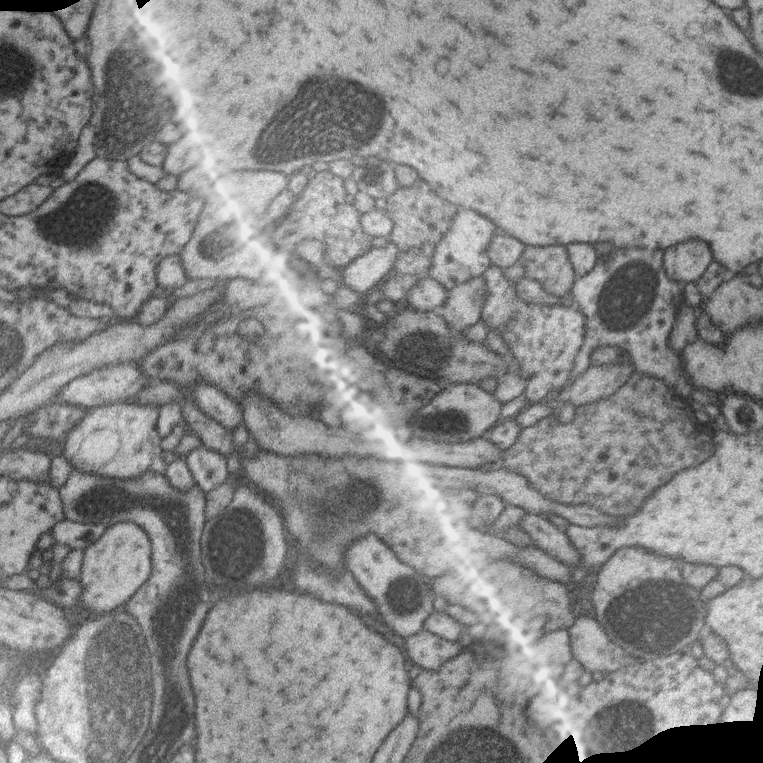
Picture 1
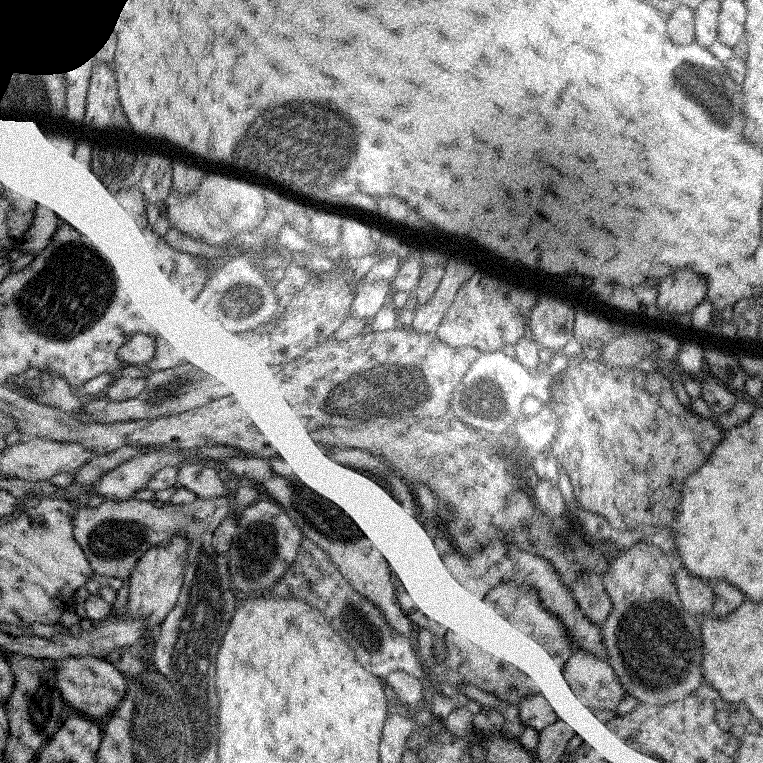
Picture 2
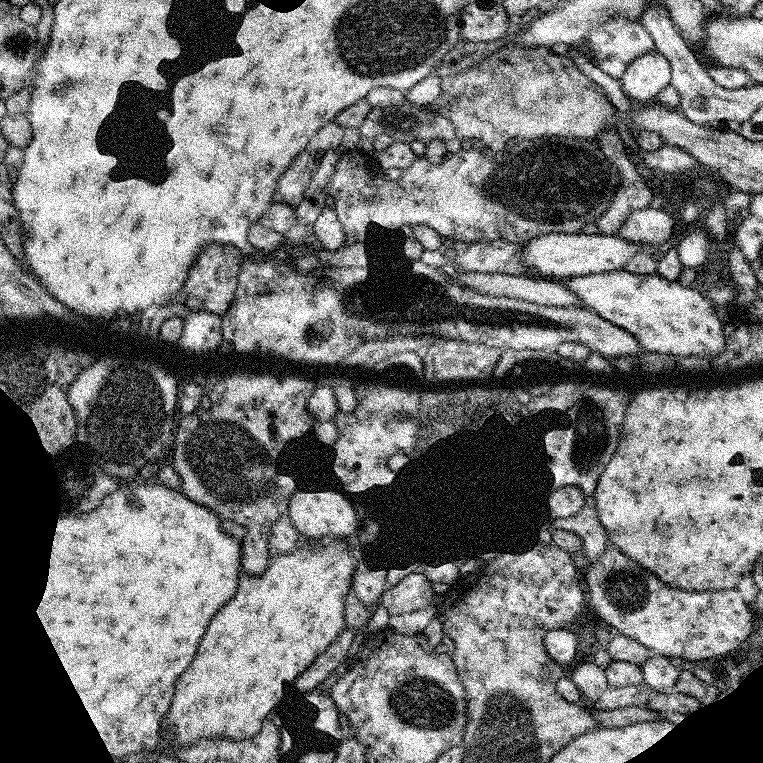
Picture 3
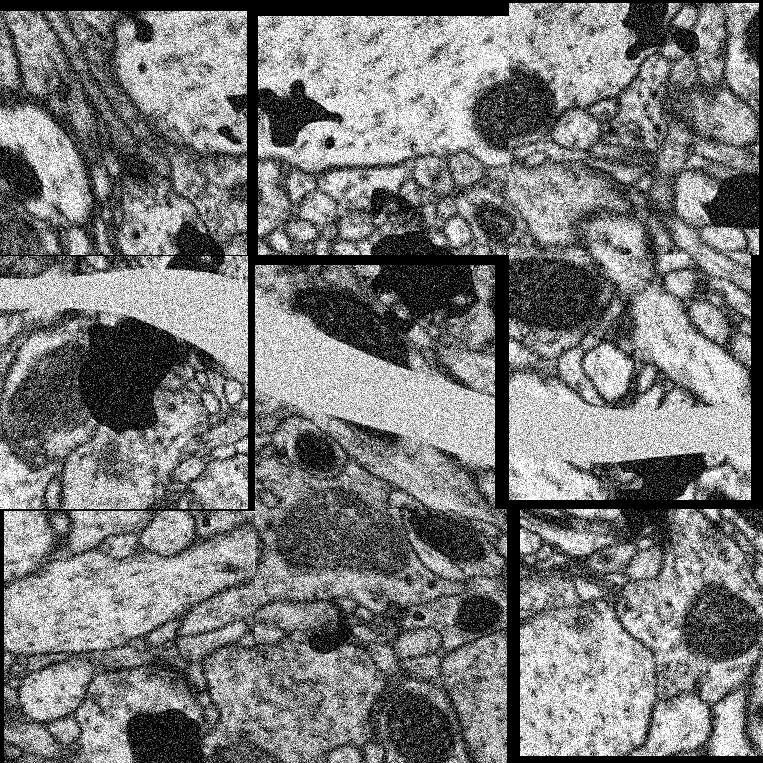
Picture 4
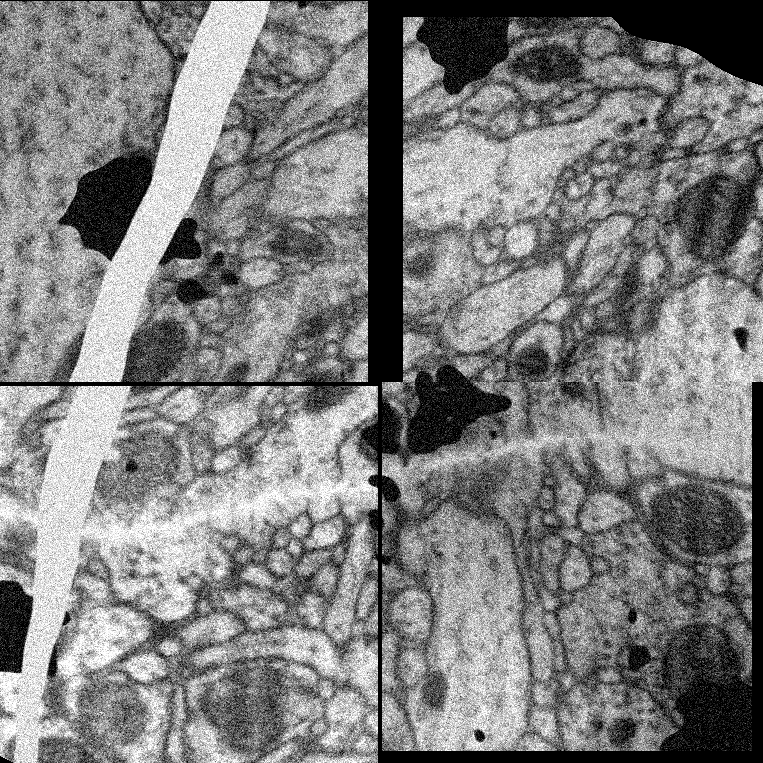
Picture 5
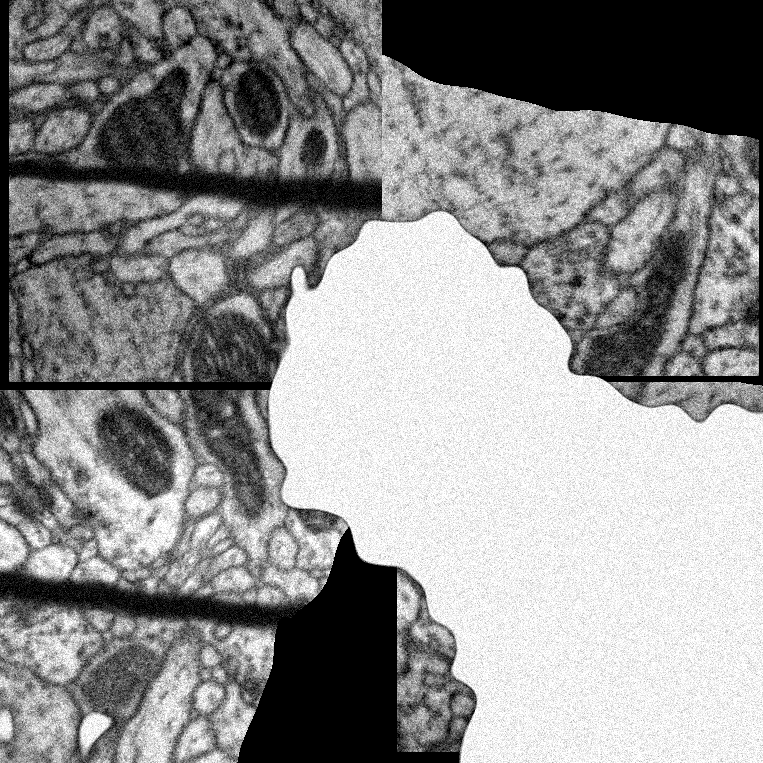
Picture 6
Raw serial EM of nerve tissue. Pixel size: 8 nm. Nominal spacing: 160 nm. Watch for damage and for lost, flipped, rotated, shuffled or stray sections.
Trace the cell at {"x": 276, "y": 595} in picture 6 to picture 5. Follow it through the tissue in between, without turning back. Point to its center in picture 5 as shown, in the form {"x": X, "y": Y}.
{"x": 660, "y": 50}

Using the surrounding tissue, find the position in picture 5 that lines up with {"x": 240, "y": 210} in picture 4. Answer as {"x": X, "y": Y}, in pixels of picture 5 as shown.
{"x": 165, "y": 473}

